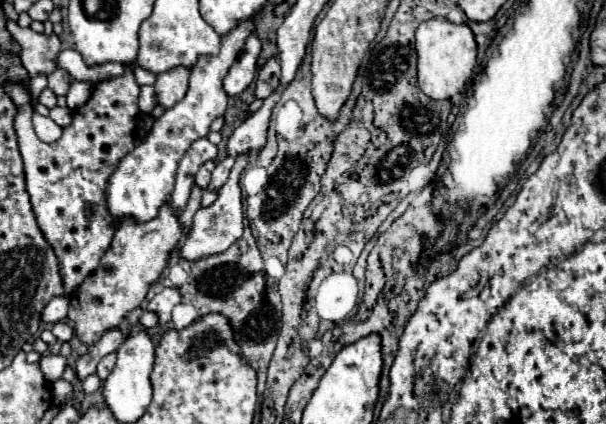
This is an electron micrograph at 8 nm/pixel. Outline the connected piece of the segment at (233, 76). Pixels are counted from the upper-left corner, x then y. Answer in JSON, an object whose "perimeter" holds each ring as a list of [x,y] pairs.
{"perimeter":[[[252,33],[246,43],[242,53],[238,55],[238,61],[230,67],[228,75],[224,77],[224,91],[228,95],[238,95],[242,93],[256,77],[256,61],[260,55],[260,39]]]}

